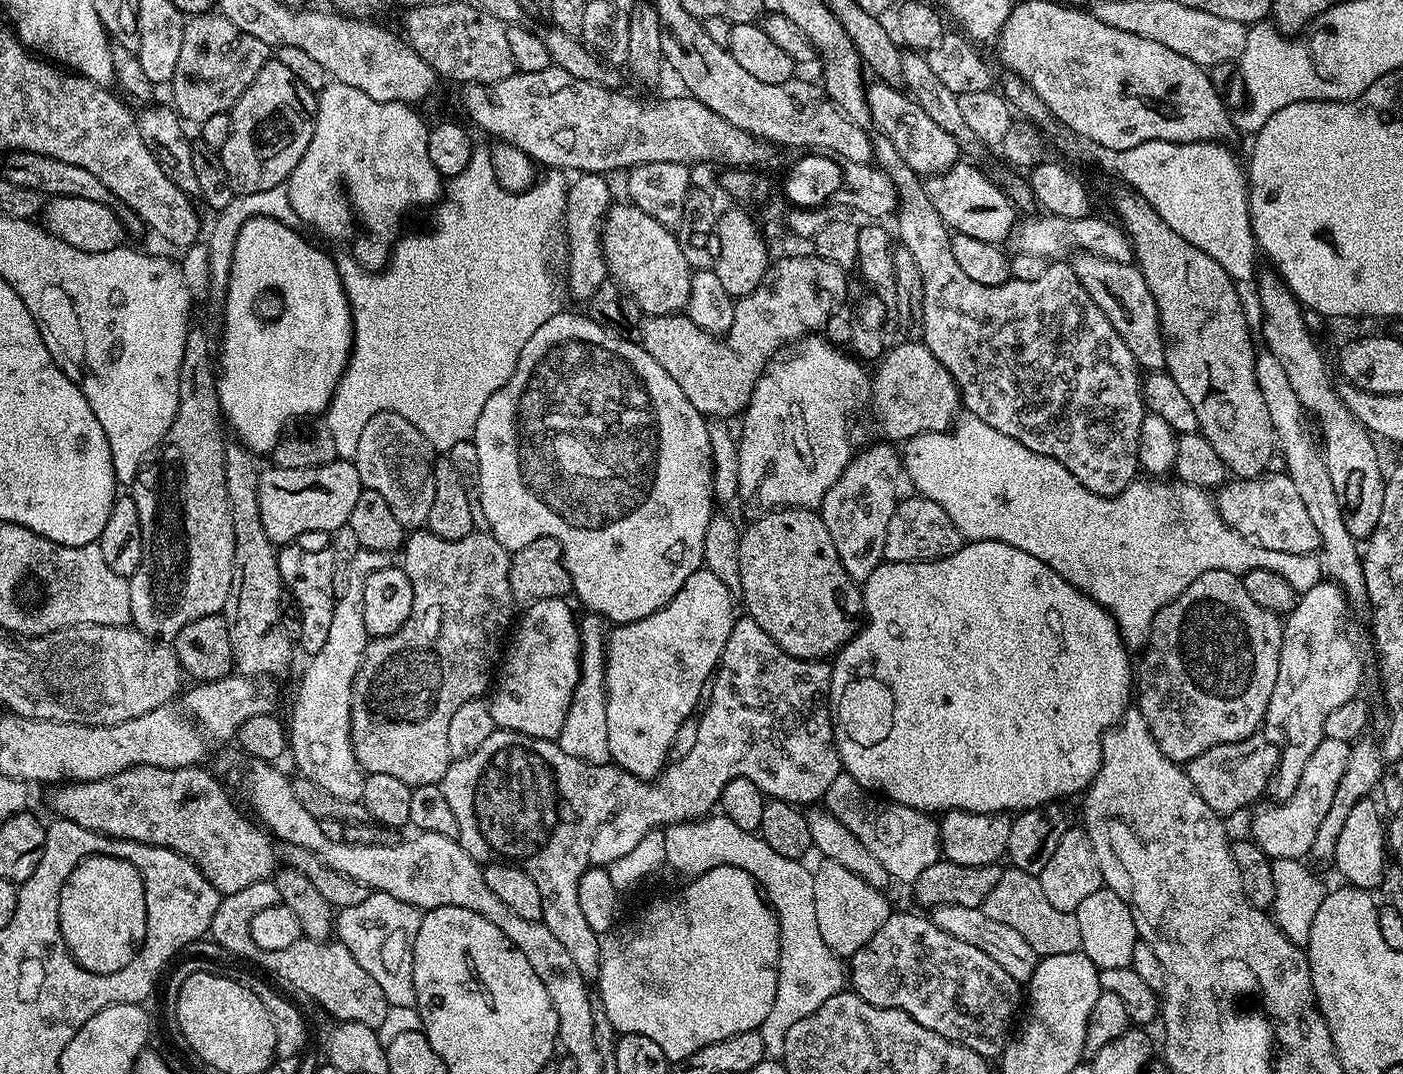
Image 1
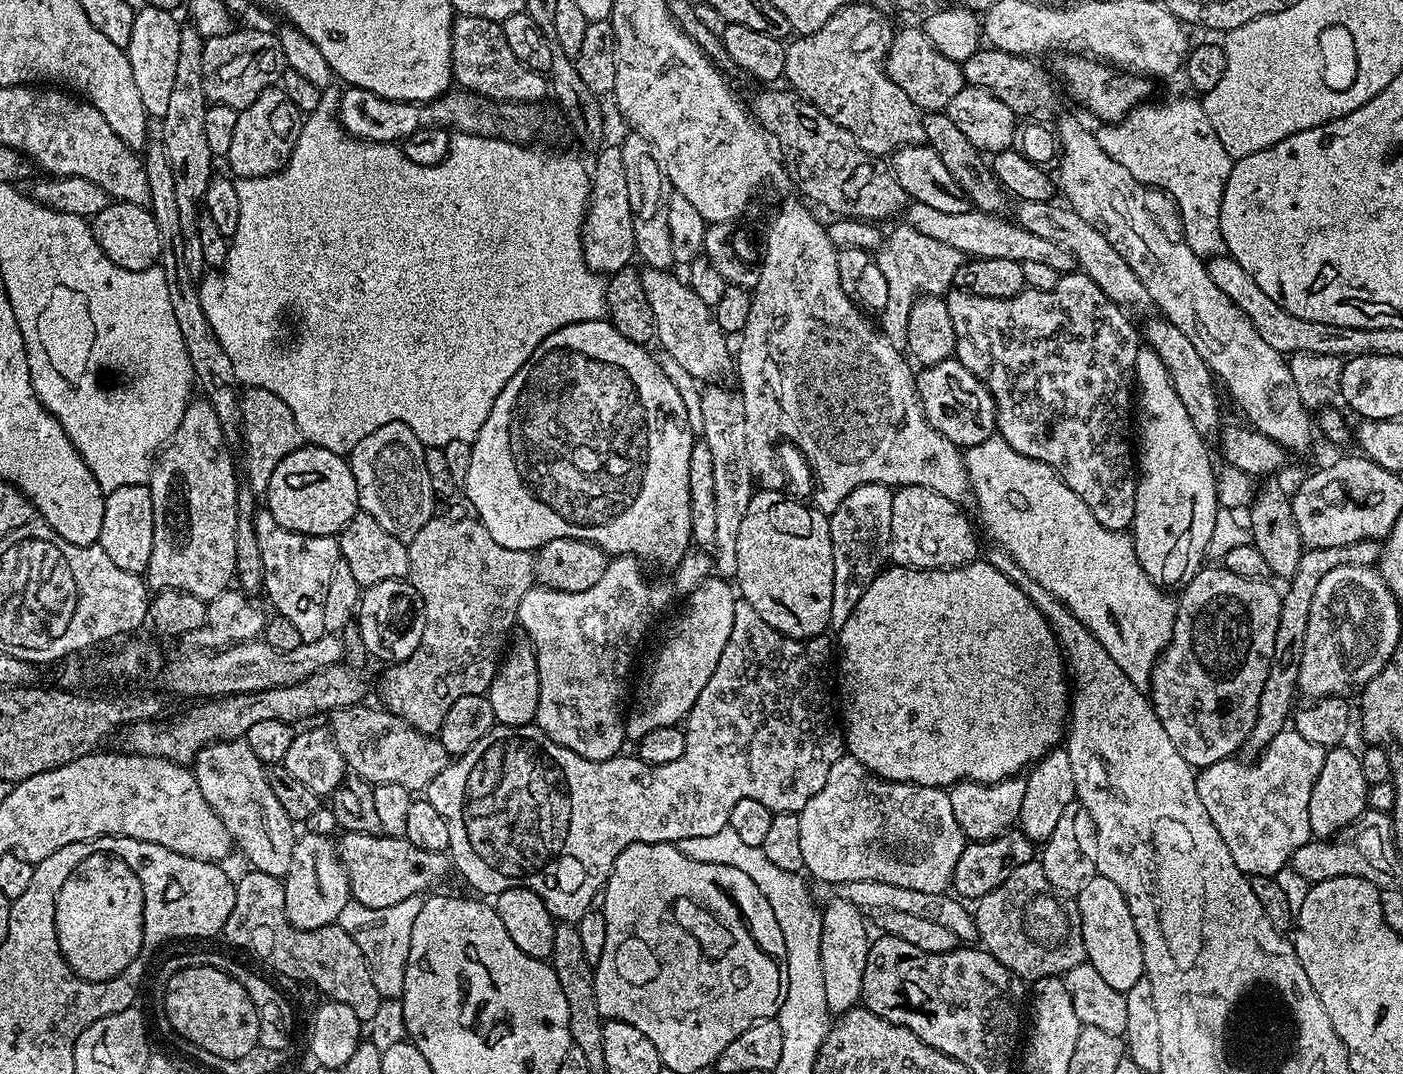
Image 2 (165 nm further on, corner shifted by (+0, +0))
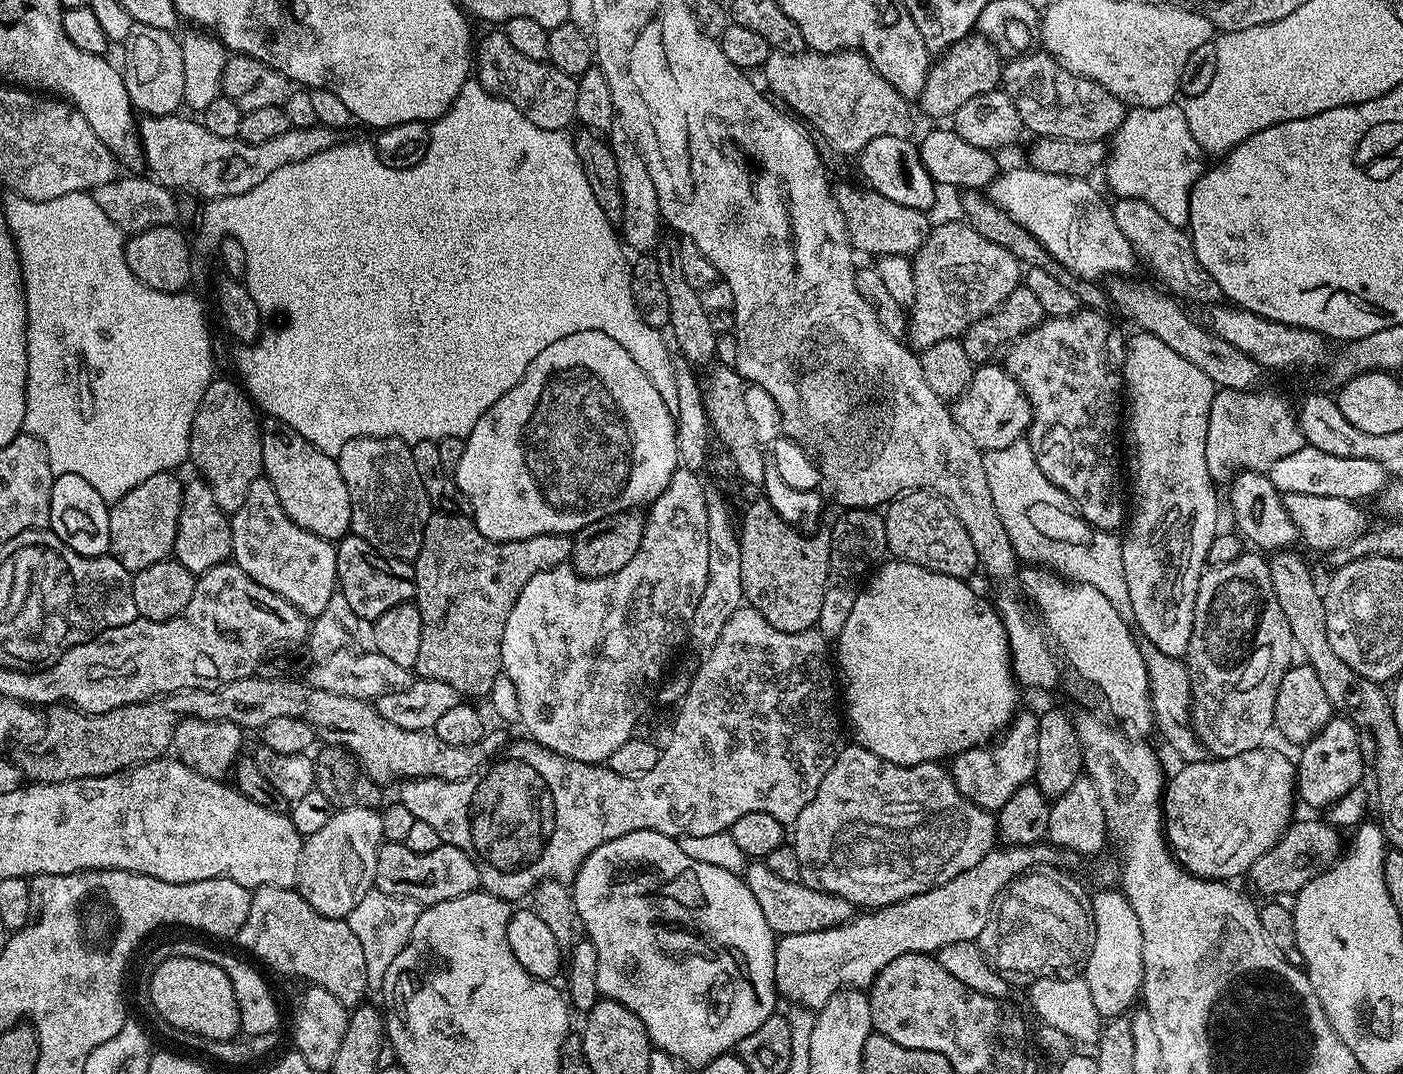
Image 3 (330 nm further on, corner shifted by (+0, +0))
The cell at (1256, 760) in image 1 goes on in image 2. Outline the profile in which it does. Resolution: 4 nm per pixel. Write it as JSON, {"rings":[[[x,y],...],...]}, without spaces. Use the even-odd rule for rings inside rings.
{"rings":[[[1363,540],[1350,546],[1328,546],[1326,548],[1309,548],[1298,562],[1296,572],[1287,581],[1288,589],[1283,589],[1280,597],[1280,613],[1278,614],[1278,634],[1274,638],[1274,658],[1270,662],[1270,674],[1266,674],[1266,686],[1262,690],[1262,698],[1258,702],[1258,714],[1254,722],[1254,730],[1246,738],[1242,749],[1243,755],[1255,758],[1264,751],[1278,733],[1285,731],[1287,722],[1294,712],[1292,699],[1298,696],[1300,683],[1300,663],[1302,650],[1306,642],[1306,622],[1310,622],[1310,602],[1314,602],[1314,594],[1318,590],[1322,578],[1330,574],[1330,570],[1338,570],[1338,566],[1373,567],[1380,559],[1379,540]]]}

